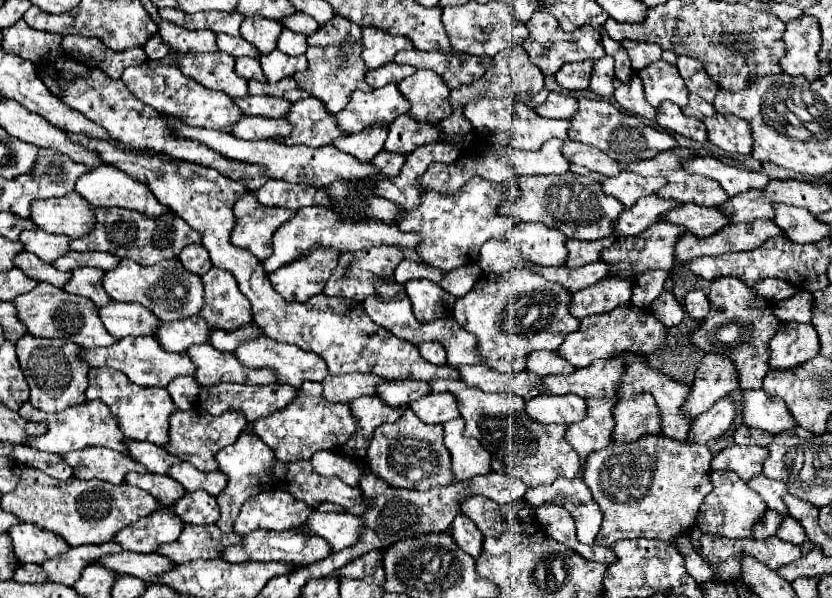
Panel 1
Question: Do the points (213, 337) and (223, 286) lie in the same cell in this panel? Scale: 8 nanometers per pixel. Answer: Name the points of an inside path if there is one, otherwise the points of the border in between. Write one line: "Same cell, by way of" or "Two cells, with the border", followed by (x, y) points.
Two cells, with the border (211, 328), (221, 328), (222, 330), (233, 332), (238, 330), (238, 328), (243, 328), (244, 326), (253, 323)

